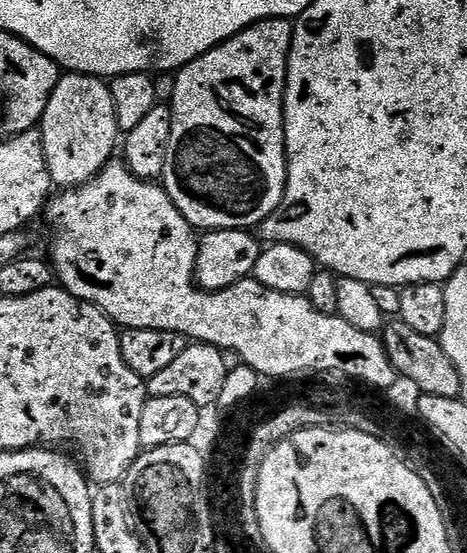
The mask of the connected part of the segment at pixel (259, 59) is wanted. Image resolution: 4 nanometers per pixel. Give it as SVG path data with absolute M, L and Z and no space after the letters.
M267 18L261 22L256 22L252 26L247 26L242 32L238 32L230 40L223 42L221 46L216 46L213 50L208 50L201 56L195 58L190 64L183 66L175 75L176 83L174 84L174 94L170 103L172 111L172 123L170 124L170 140L166 144L166 164L164 165L164 173L162 175L162 185L164 191L170 196L170 200L178 208L178 212L182 212L182 216L197 231L207 232L209 230L252 230L259 227L260 223L266 220L266 216L270 216L270 212L274 212L274 208L278 208L278 204L284 195L286 188L286 176L288 175L288 157L284 151L284 85L286 84L286 76L288 75L288 53L292 47L292 27L293 23L286 18Z

